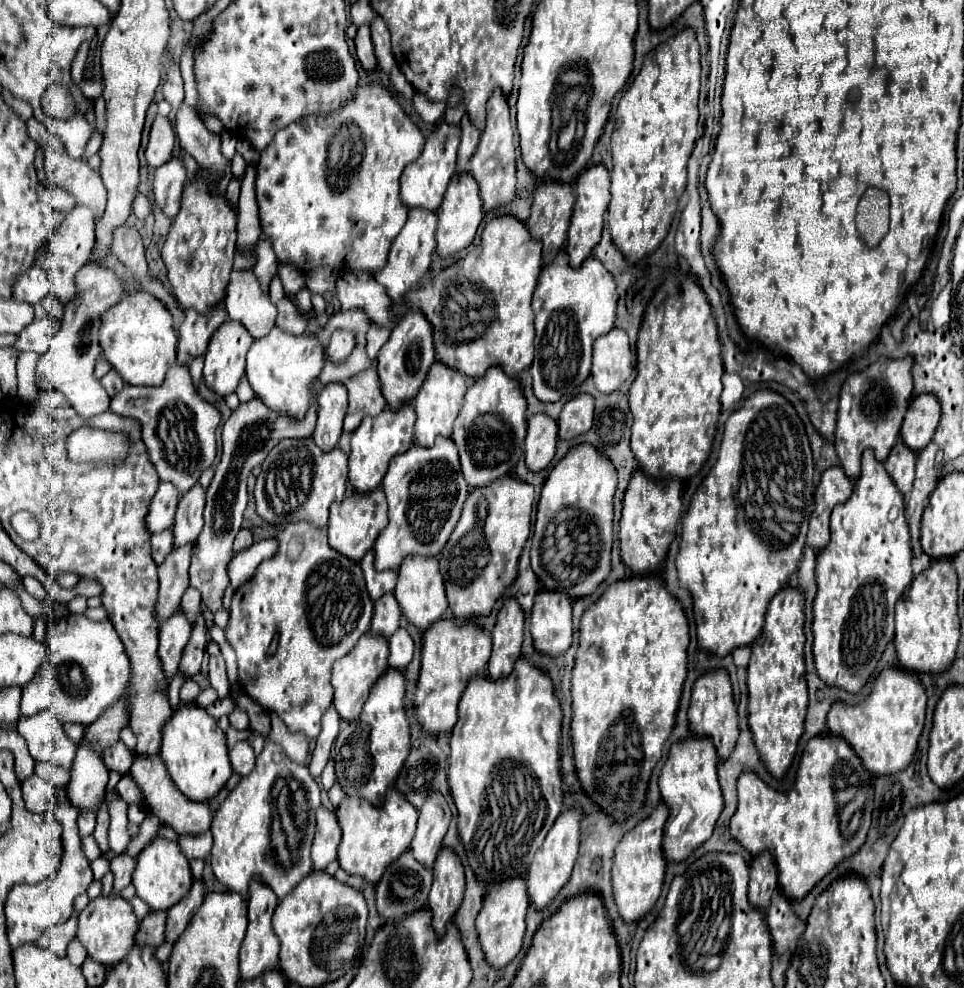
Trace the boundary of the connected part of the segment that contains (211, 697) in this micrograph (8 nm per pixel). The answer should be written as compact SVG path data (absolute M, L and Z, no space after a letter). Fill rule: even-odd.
M209 687L209 689L201 691L201 693L199 693L191 703L195 703L195 705L199 705L199 707L203 707L203 709L205 709L205 707L207 707L207 705L211 705L215 699L217 699L217 693Z

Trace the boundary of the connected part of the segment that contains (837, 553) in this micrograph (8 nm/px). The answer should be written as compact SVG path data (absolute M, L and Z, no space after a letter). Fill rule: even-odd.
M863 451L861 477L853 487L847 503L841 503L831 513L831 541L817 553L817 593L813 599L813 657L817 675L829 687L839 687L849 693L859 693L873 675L885 647L893 641L895 603L907 595L913 581L911 535L905 519L905 501L893 479L887 475L873 451Z

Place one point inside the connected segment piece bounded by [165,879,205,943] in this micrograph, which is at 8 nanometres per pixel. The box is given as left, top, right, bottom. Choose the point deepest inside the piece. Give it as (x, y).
(179, 916)

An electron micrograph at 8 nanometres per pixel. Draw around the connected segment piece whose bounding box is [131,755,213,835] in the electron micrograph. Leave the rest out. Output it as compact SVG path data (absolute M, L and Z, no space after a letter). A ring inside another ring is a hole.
M137 755L133 765L131 765L131 777L135 781L135 785L141 791L141 809L145 813L155 815L163 825L175 829L179 835L189 835L189 833L203 833L209 829L213 815L211 815L211 807L207 803L195 803L191 799L187 799L171 781L171 777L167 775L165 769L165 761L161 755L155 757L143 757Z

